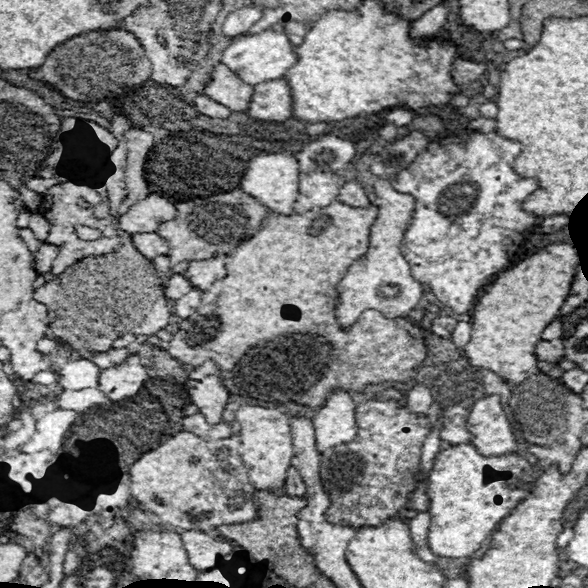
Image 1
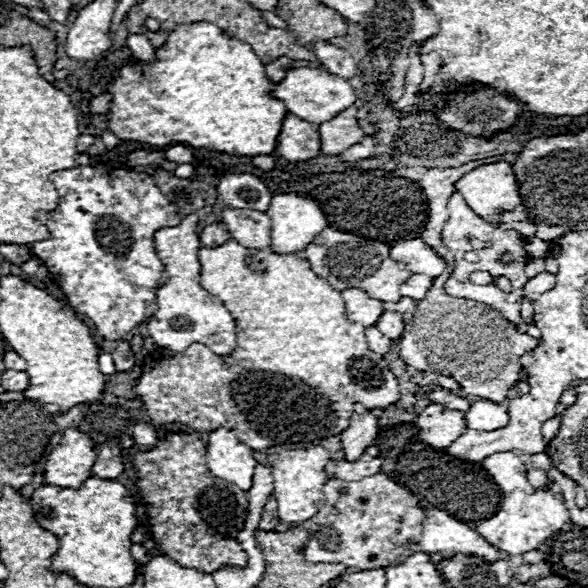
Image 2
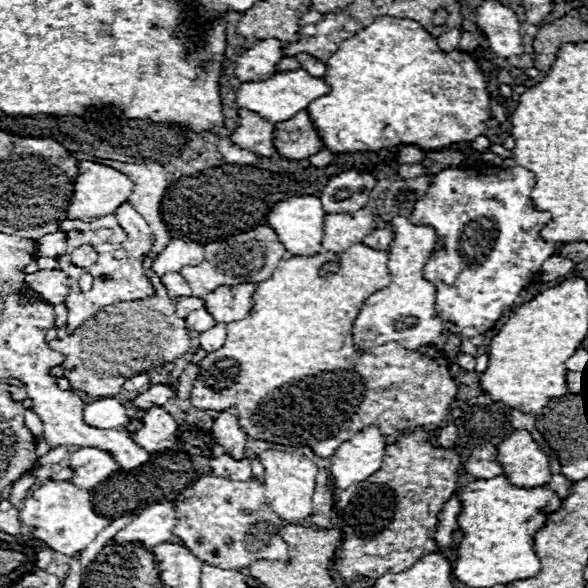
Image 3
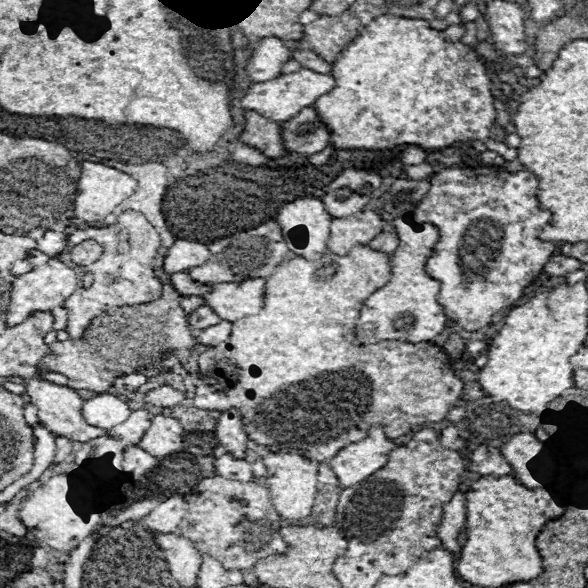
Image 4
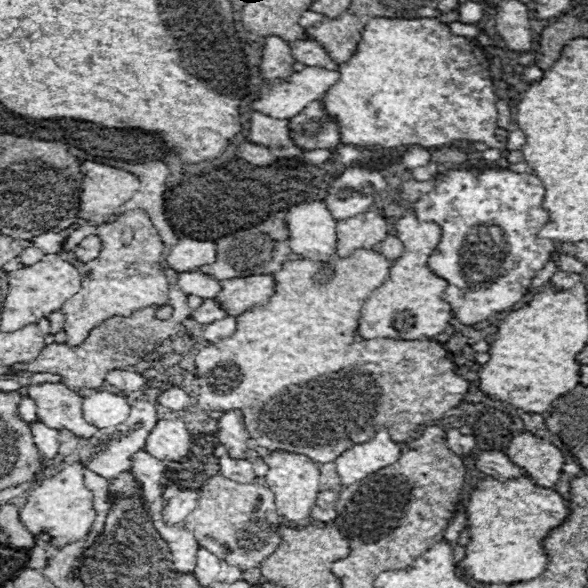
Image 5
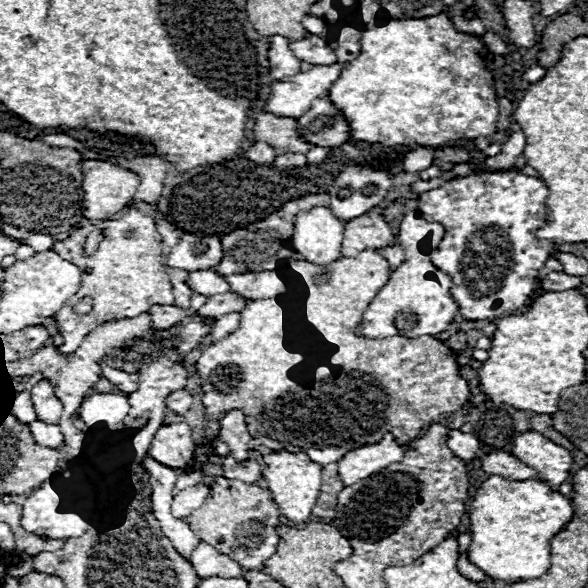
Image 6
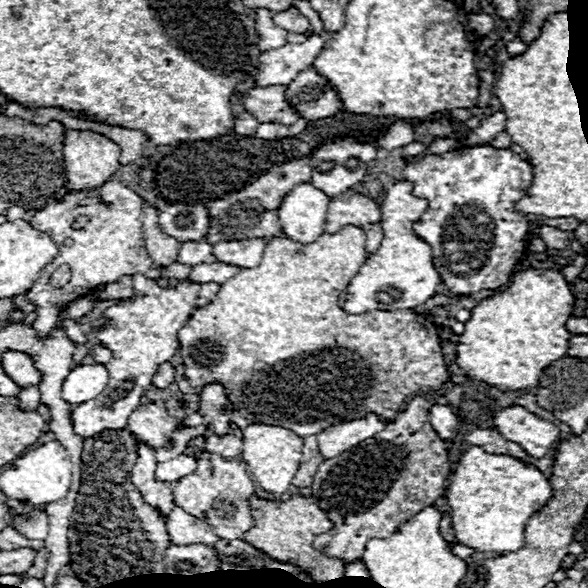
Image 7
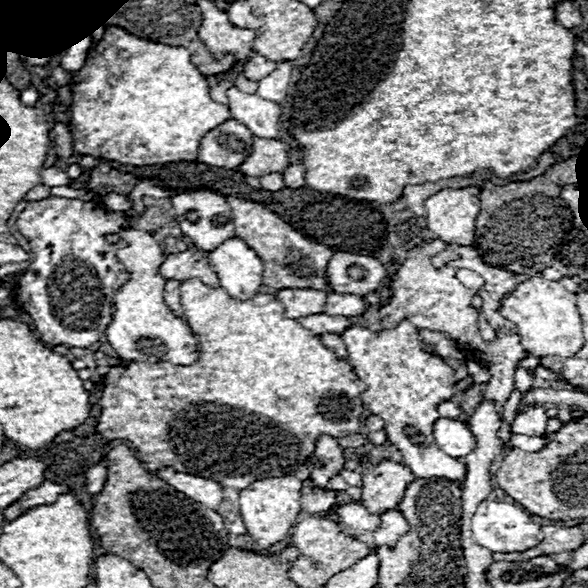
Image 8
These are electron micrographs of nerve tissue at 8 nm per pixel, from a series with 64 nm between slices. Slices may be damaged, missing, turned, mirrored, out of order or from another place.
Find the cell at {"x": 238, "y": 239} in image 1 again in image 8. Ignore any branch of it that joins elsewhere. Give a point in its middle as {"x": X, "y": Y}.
{"x": 290, "y": 261}

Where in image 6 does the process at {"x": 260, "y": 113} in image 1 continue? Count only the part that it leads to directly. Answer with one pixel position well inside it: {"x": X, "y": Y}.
{"x": 323, "y": 126}

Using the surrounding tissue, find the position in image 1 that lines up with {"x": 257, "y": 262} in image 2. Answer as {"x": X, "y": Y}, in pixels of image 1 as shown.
{"x": 315, "y": 225}

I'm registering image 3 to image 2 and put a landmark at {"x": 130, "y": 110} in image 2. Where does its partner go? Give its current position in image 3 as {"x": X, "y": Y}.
{"x": 457, "y": 110}

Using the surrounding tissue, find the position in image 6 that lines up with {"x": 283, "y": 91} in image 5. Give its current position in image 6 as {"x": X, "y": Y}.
{"x": 283, "y": 91}

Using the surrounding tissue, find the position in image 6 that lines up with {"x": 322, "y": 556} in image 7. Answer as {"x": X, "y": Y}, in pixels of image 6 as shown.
{"x": 345, "y": 582}

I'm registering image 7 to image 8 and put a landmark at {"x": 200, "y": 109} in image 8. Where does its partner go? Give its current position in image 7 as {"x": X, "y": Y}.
{"x": 347, "y": 57}

